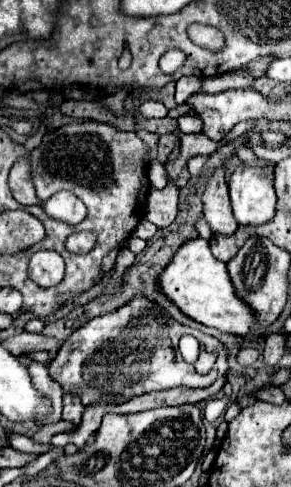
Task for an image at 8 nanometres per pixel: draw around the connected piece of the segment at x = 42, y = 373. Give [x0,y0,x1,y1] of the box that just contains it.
[28,359,62,423]

